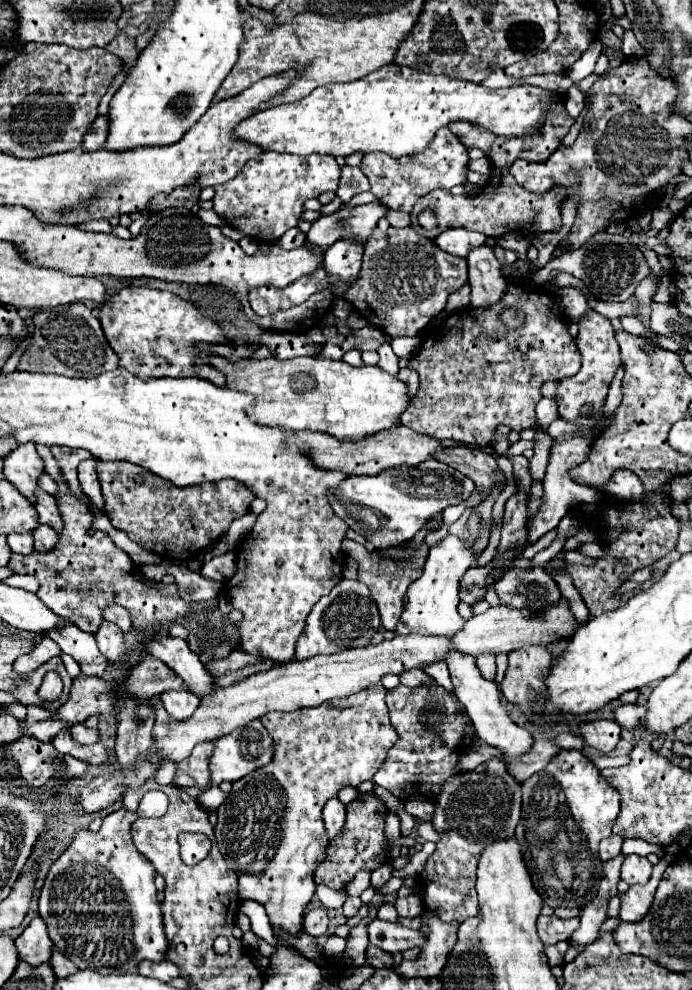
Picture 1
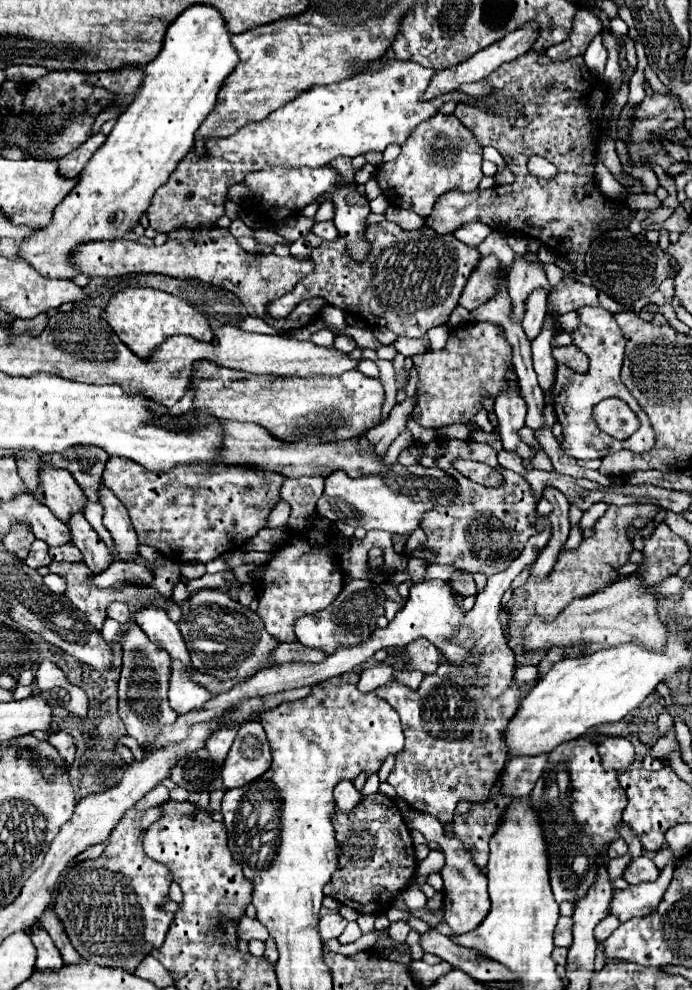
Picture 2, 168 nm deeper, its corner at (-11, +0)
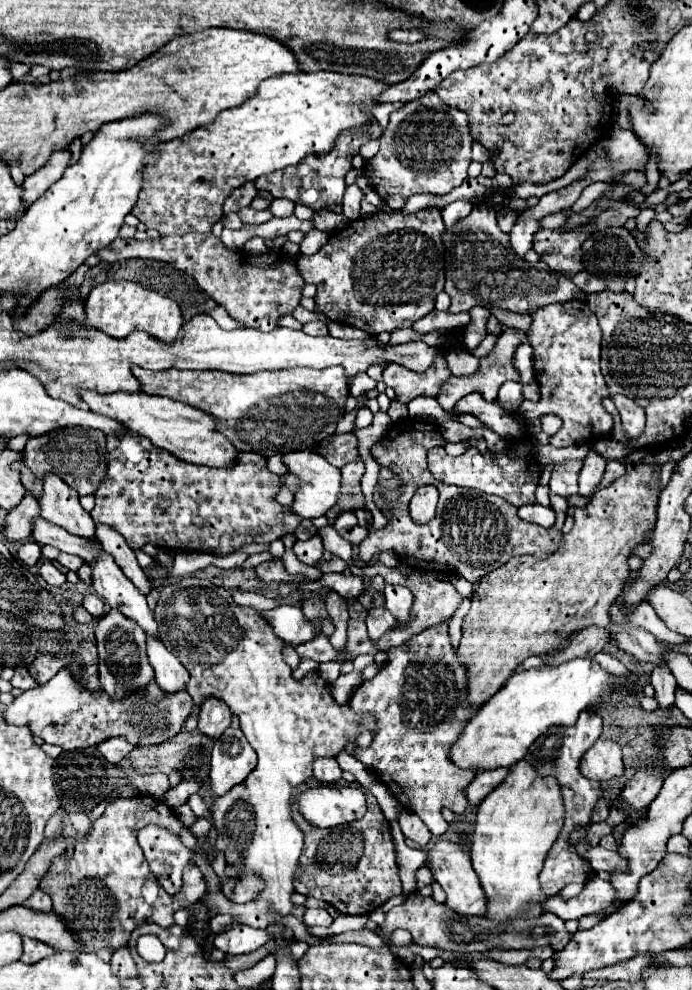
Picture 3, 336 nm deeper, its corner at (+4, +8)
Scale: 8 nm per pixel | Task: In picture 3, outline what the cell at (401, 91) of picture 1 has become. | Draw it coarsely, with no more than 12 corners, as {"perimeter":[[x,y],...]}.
{"perimeter":[[265,79],[145,157],[131,213],[209,233],[235,187],[369,123],[381,81]]}

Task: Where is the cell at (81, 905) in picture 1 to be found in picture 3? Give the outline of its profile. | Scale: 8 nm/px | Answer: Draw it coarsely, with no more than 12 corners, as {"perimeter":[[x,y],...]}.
{"perimeter":[[149,795],[121,797],[39,883],[87,953],[169,927],[207,891],[196,865],[169,895],[137,842],[193,833]]}

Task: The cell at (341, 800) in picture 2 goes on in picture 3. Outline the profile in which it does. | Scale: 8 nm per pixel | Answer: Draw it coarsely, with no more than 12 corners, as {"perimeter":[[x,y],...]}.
{"perimeter":[[317,759],[313,775],[331,785],[341,779],[335,759]]}

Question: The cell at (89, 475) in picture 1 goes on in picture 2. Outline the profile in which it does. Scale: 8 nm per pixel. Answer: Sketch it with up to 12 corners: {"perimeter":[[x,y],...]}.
{"perimeter":[[100,485],[104,525],[120,555],[138,555],[138,537],[128,511],[106,485]]}

